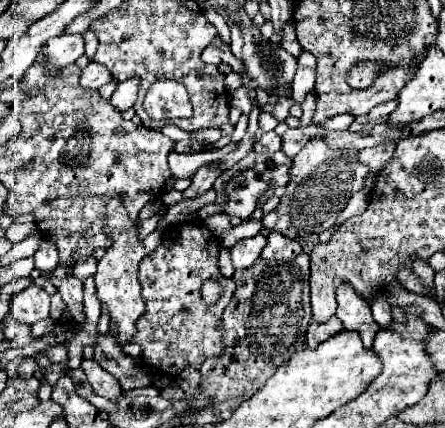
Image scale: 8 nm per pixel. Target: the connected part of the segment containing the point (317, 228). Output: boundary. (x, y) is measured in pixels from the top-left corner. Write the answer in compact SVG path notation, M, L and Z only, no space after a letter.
M321 136L311 138L311 142L307 142L307 146L293 158L287 192L277 210L263 216L263 228L277 230L299 242L317 240L315 236L333 226L349 198L365 186L365 176L367 168L357 160L357 150L327 148Z

